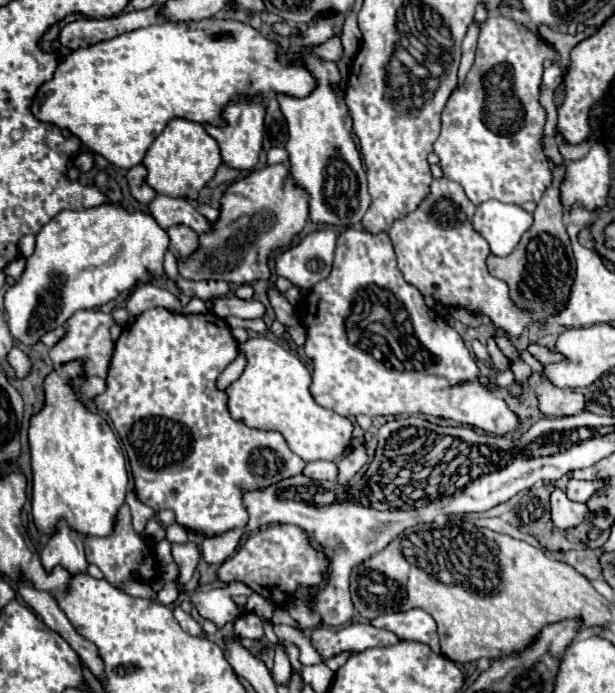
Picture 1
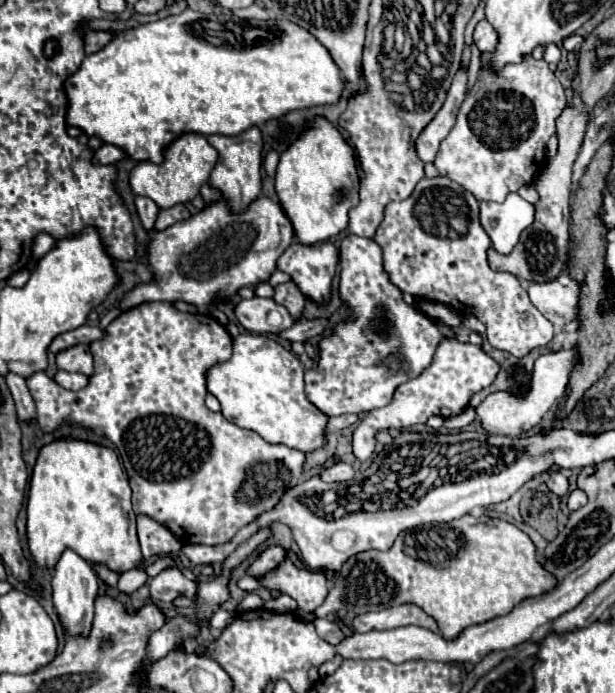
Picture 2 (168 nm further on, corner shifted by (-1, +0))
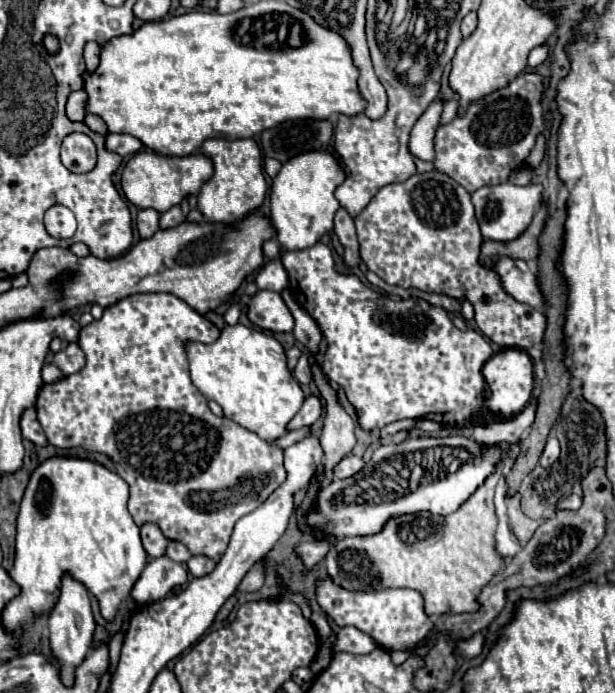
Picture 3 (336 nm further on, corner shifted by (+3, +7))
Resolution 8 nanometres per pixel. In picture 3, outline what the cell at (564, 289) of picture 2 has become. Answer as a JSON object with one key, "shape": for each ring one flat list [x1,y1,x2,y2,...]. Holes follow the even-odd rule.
{"shape":[[505,256,505,258,499,258,493,270,499,276,503,290,509,296,513,296,517,302,529,304,537,310,545,308,541,290,537,290,537,274,527,266,527,262]]}

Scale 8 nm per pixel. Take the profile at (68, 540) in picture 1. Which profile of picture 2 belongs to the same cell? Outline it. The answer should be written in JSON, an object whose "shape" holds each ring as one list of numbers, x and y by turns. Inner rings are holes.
{"shape":[[65,549,63,555,59,557,57,565,53,567,53,579,51,579,51,595,53,595,53,605,55,611,59,615,61,625,67,629,69,635,87,635,91,631,91,623,93,623,93,601,97,595,97,585,99,579,93,571,93,567,79,557,77,553,73,553,73,549]]}

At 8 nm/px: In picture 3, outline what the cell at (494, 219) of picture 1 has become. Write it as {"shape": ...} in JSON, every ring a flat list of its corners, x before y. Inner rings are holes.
{"shape":[[503,182,497,186,483,186,471,194,471,202,475,206,475,216,481,226,481,234,487,240,497,242,509,242,519,238,525,228,529,226,535,210,541,204,543,186,541,184,527,184,527,186,515,186,511,182]]}

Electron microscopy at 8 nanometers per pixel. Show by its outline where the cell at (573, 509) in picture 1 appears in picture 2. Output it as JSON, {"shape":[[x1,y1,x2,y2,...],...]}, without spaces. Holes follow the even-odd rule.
{"shape":[[551,471,551,477,547,481,547,487,557,495,557,497,565,497,567,495,567,477,561,471]]}

